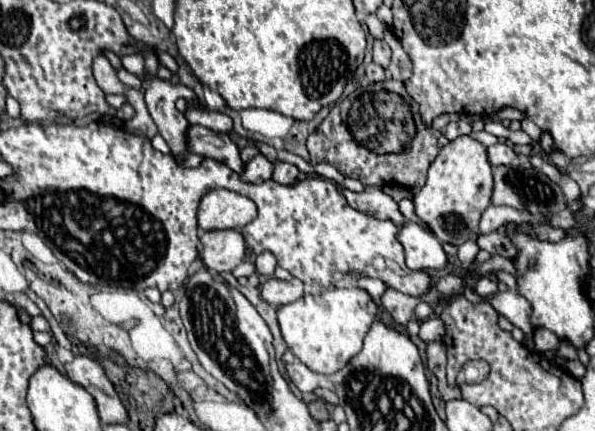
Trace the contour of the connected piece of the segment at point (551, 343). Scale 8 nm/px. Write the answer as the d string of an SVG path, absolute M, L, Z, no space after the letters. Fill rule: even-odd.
M542 327L534 329L534 349L536 351L540 351L540 353L554 351L558 347L558 343L560 343L560 339L552 331L542 329Z

